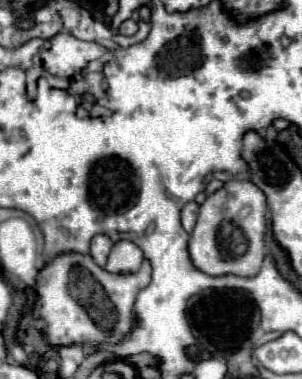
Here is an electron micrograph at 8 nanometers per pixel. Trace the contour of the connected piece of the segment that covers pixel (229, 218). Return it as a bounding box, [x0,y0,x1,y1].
[188,180,266,278]

